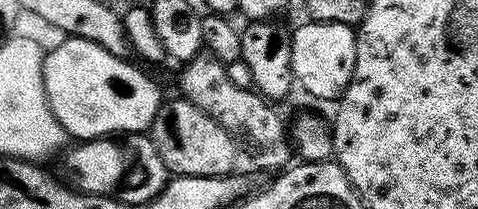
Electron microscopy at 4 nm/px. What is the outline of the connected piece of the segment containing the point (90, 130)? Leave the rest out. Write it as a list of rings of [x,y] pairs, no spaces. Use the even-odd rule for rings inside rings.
[[[67,36],[60,47],[46,53],[44,90],[48,96],[48,106],[69,138],[80,137],[76,139],[85,142],[97,137],[151,130],[162,104],[162,96],[159,87],[142,70],[135,69],[132,63],[131,60],[110,55],[110,51],[98,43],[81,37]]]

